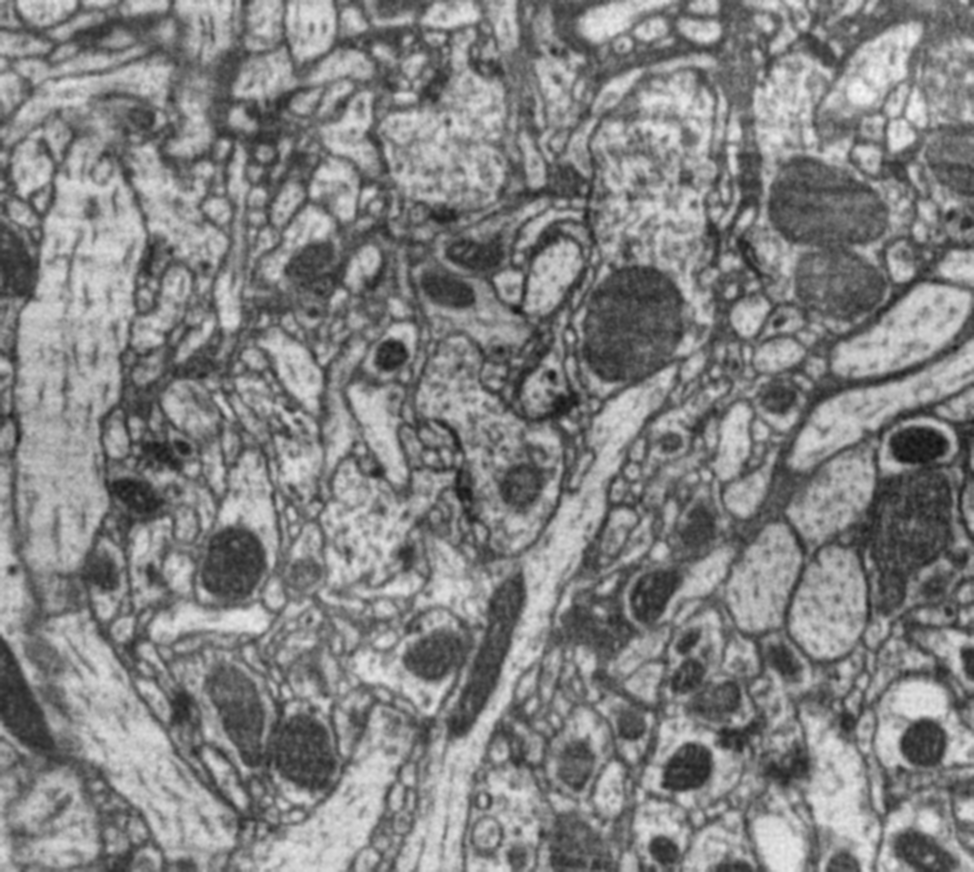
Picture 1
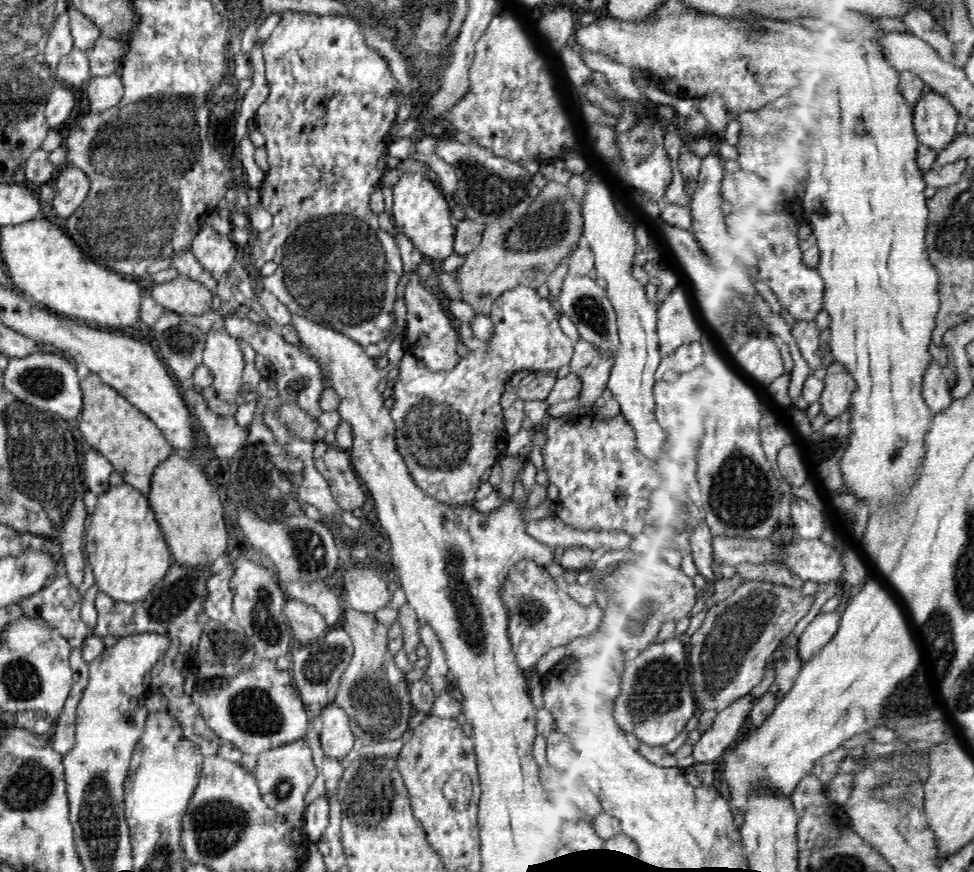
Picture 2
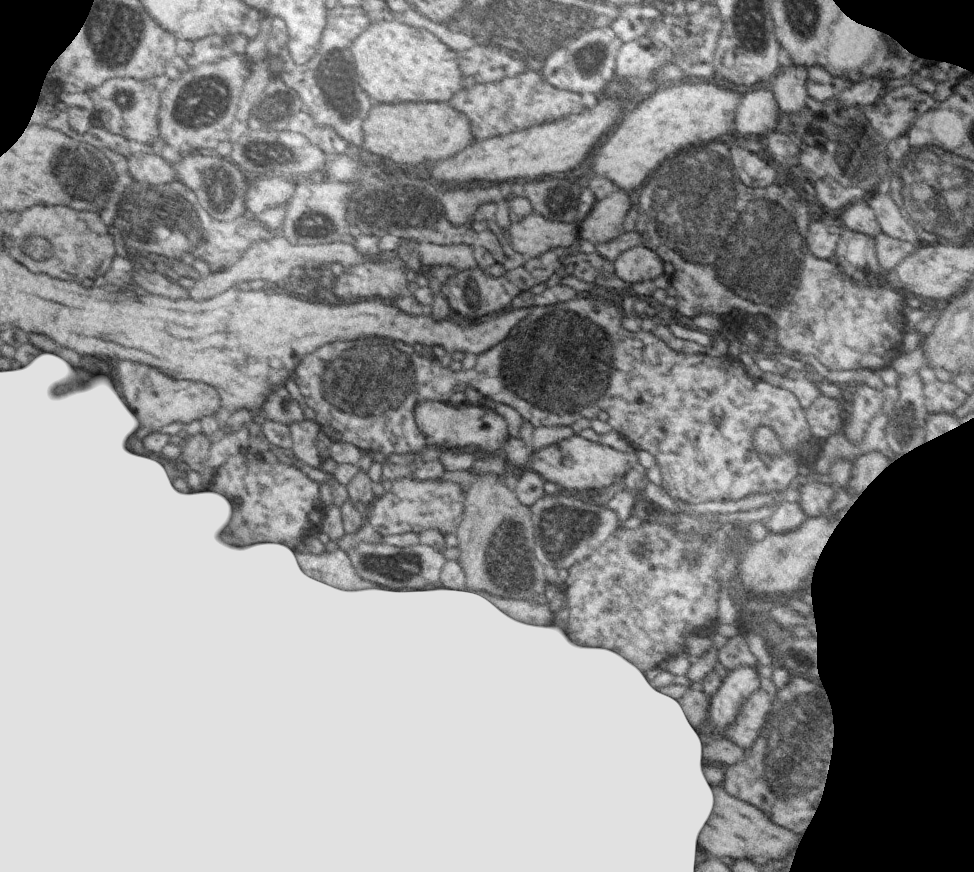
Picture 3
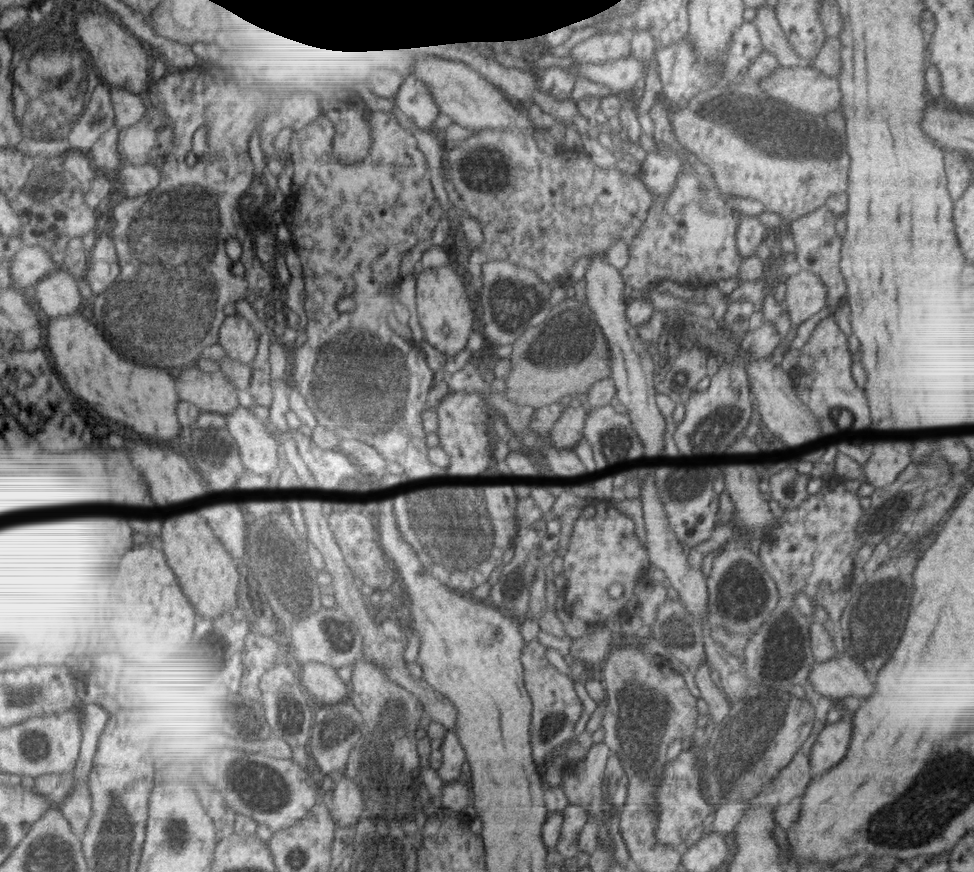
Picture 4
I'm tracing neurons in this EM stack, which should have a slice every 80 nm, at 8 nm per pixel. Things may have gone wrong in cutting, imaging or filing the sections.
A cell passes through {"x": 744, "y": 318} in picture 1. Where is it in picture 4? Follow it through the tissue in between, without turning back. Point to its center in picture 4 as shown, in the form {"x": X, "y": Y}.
{"x": 241, "y": 343}

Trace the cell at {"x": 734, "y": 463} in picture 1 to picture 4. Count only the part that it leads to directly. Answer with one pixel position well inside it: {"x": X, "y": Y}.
{"x": 259, "y": 449}

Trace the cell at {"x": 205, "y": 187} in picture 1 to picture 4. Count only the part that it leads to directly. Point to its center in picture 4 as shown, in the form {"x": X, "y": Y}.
{"x": 818, "y": 249}

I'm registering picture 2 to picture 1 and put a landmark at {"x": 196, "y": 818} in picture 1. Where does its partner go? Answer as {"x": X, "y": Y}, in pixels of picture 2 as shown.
{"x": 761, "y": 764}

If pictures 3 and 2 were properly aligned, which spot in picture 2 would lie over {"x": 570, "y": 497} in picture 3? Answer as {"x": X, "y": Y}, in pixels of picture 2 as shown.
{"x": 456, "y": 198}

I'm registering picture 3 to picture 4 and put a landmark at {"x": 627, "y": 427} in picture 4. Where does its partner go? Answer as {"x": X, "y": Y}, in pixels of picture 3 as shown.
{"x": 408, "y": 586}

